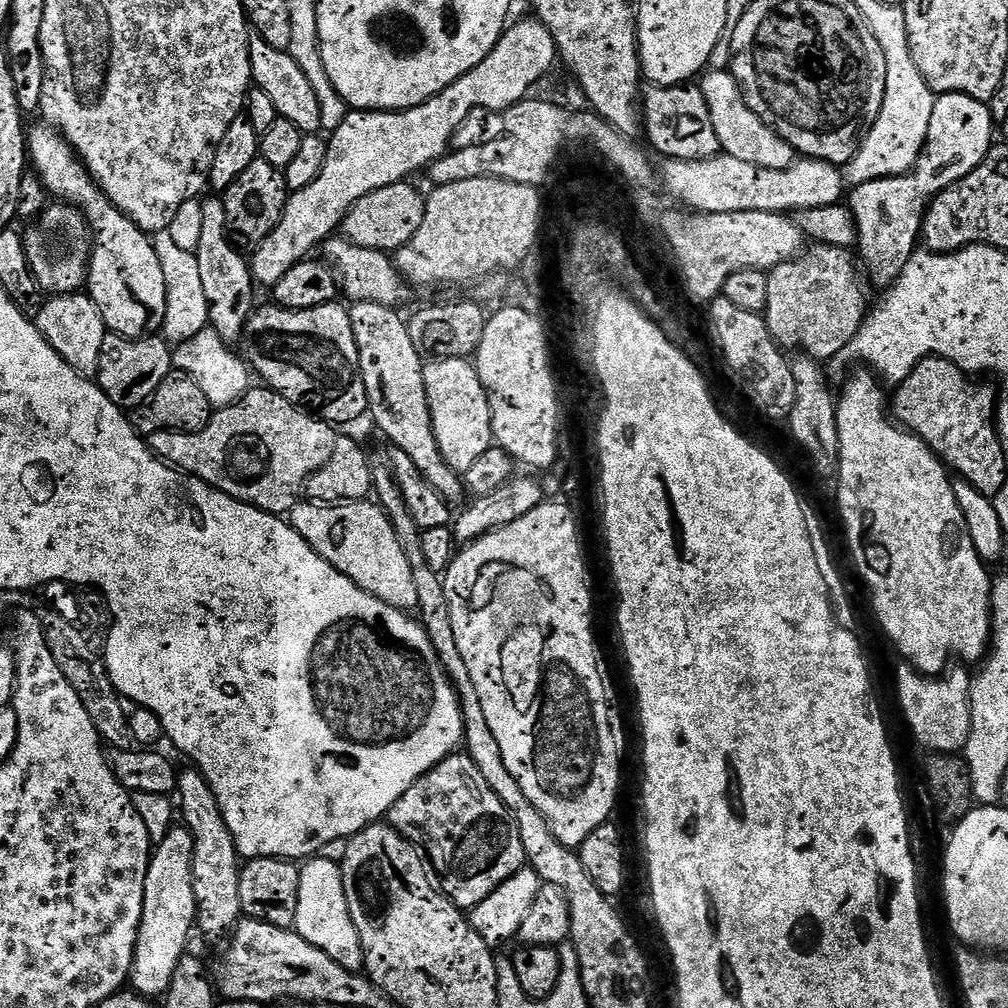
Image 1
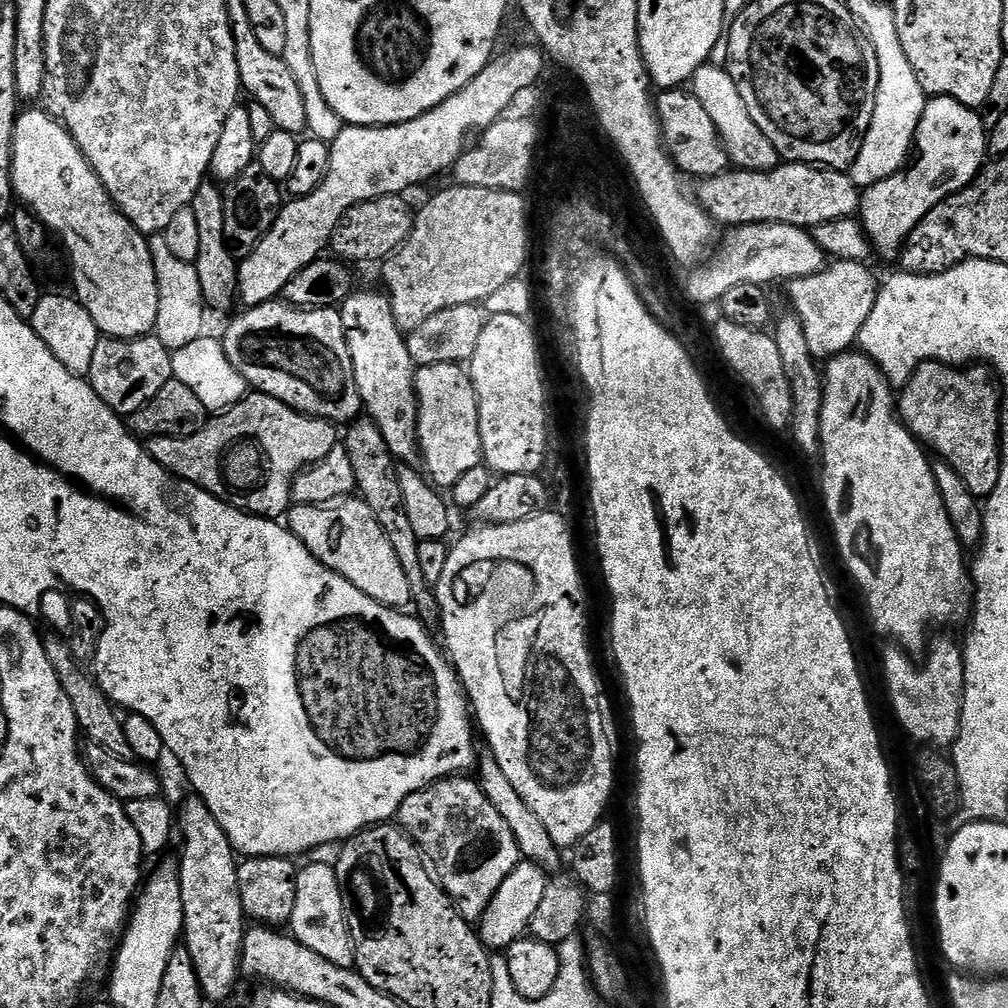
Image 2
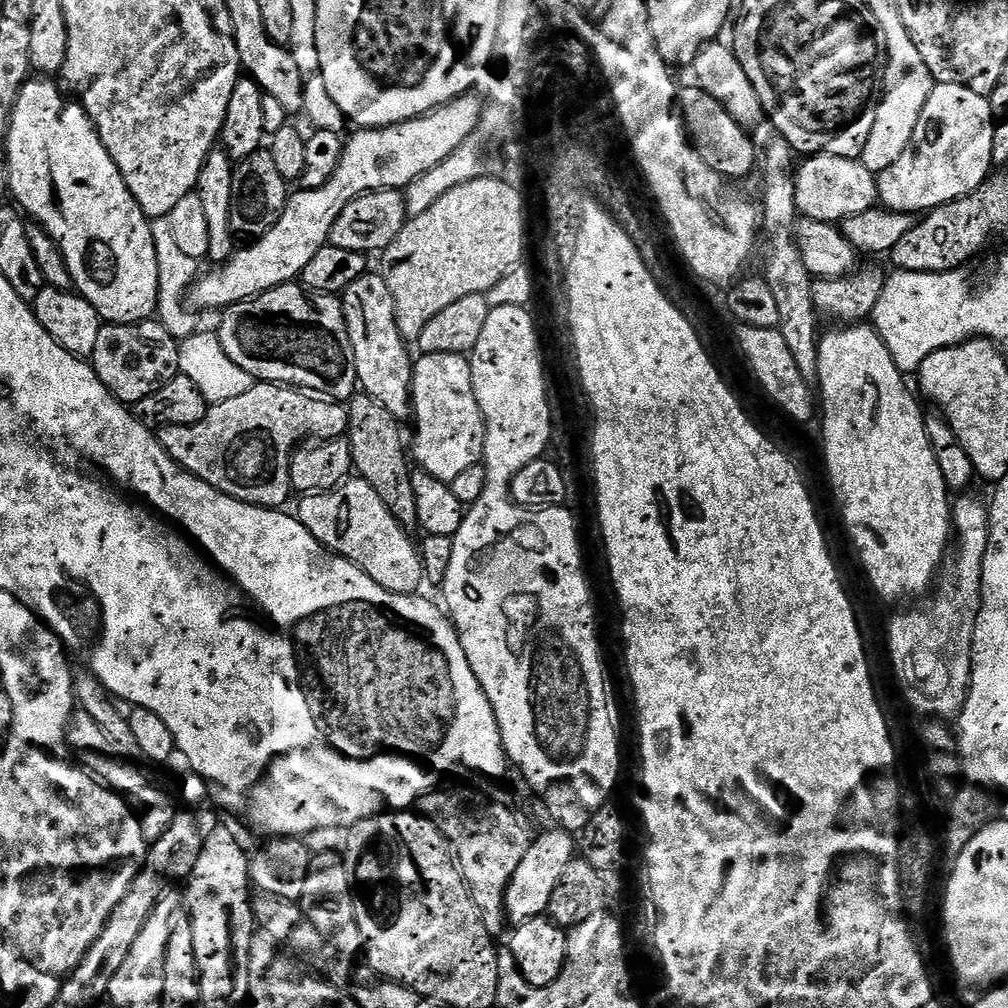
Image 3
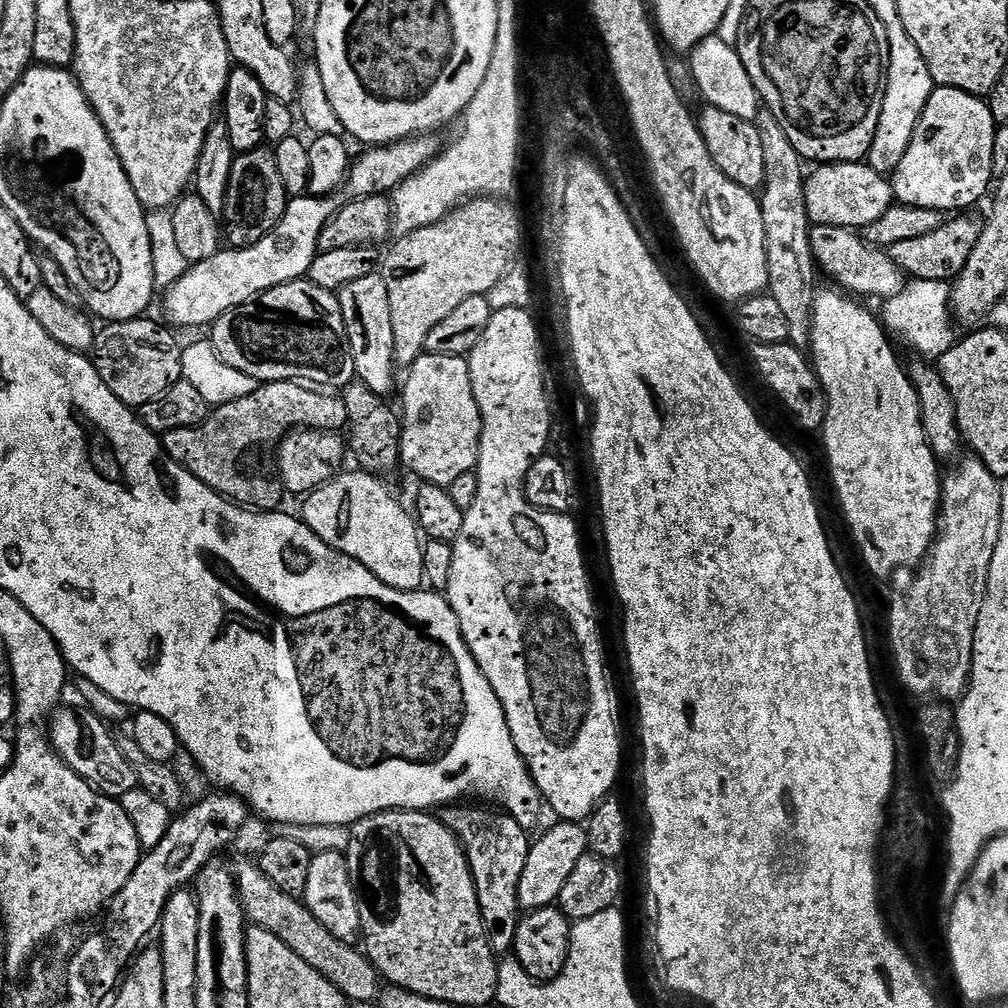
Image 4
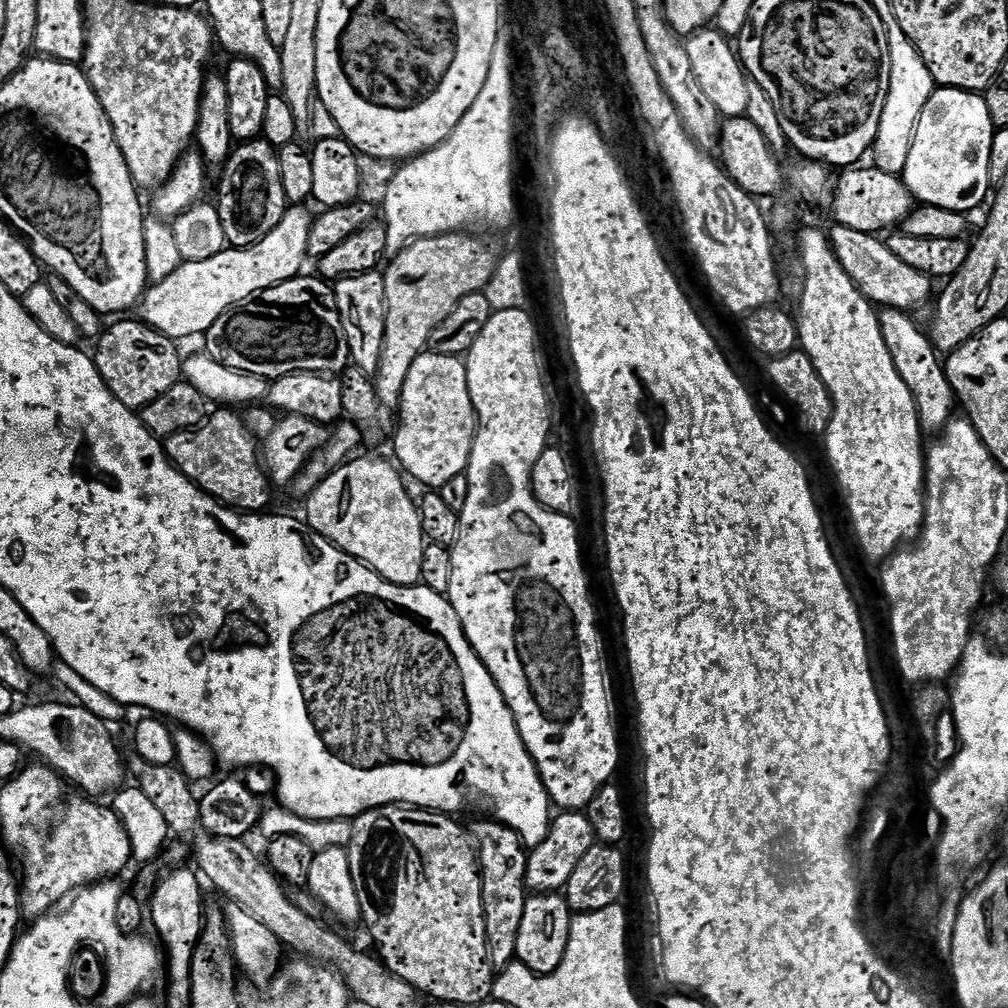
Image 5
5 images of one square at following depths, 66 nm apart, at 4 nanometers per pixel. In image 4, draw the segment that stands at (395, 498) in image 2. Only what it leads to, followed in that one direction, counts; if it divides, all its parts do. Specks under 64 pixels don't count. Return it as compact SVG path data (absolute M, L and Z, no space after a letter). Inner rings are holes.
M353 380L342 390L346 402L346 444L350 449L350 456L357 460L363 471L374 476L383 477L384 472L392 472L400 464L400 425L401 417L387 403L385 397L380 396L370 386L360 380Z

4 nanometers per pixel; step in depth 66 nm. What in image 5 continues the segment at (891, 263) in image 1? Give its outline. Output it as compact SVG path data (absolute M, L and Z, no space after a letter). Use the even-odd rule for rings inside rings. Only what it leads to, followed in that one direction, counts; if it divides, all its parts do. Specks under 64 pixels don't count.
M937 87L930 102L922 110L918 118L918 126L914 130L914 138L910 146L910 158L906 158L906 166L902 173L904 185L908 187L913 201L929 208L954 210L972 214L980 203L987 201L993 187L990 178L990 146L992 145L992 119L990 110L986 110L983 95L975 92L963 92L961 88Z

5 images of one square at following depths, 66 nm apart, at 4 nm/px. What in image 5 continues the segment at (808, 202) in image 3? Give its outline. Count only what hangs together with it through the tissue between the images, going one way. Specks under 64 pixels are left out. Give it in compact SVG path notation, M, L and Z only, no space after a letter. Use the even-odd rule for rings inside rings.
M853 166L839 173L834 184L830 211L836 215L836 224L850 226L850 230L880 234L883 228L895 229L913 207L913 198L900 176L891 176L876 167Z

